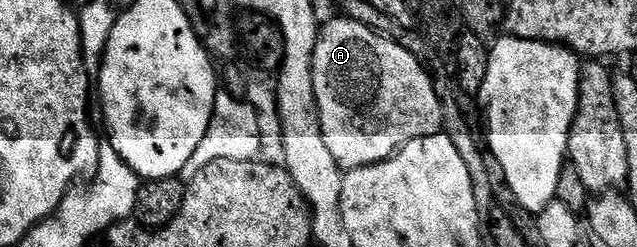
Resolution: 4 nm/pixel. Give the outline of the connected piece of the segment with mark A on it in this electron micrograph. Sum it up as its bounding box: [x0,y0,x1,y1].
[311,17,443,172]

